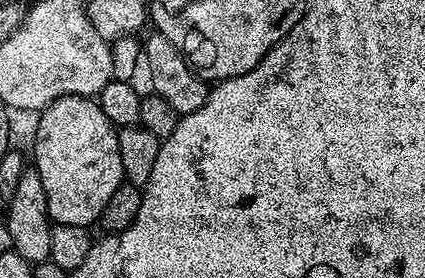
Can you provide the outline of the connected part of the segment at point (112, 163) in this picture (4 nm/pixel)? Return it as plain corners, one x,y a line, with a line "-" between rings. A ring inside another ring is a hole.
63,96
59,100
55,100
50,106
46,106
40,111
37,122
37,135
33,138
33,158
31,154
31,162
35,169
39,172
39,180
43,180
43,192
47,192
47,208
49,209
49,217
58,226
84,226
92,227
100,219
103,208
107,208
107,200
111,200
115,188
119,188
125,182
125,173
123,172
123,160
119,160
119,140
117,139
118,127
114,126
111,120
107,120
107,116
103,116
103,108
100,101
93,98
80,98
79,96

